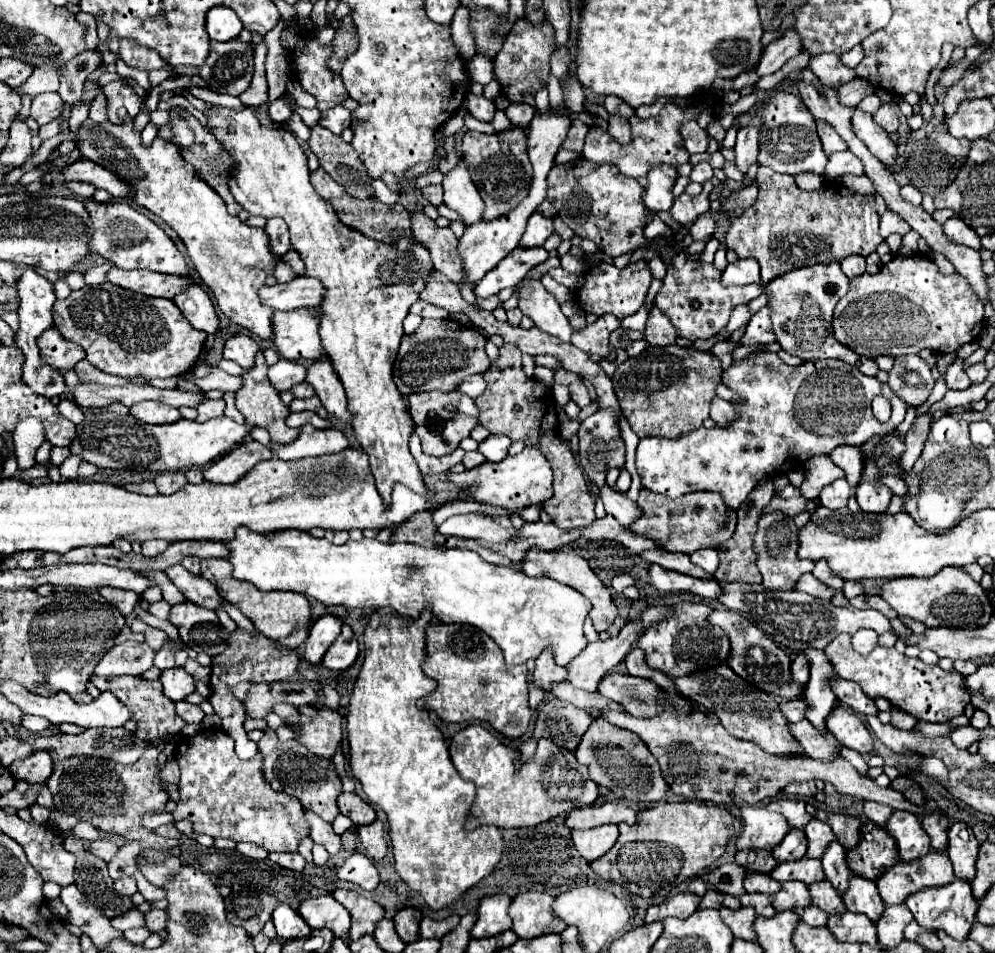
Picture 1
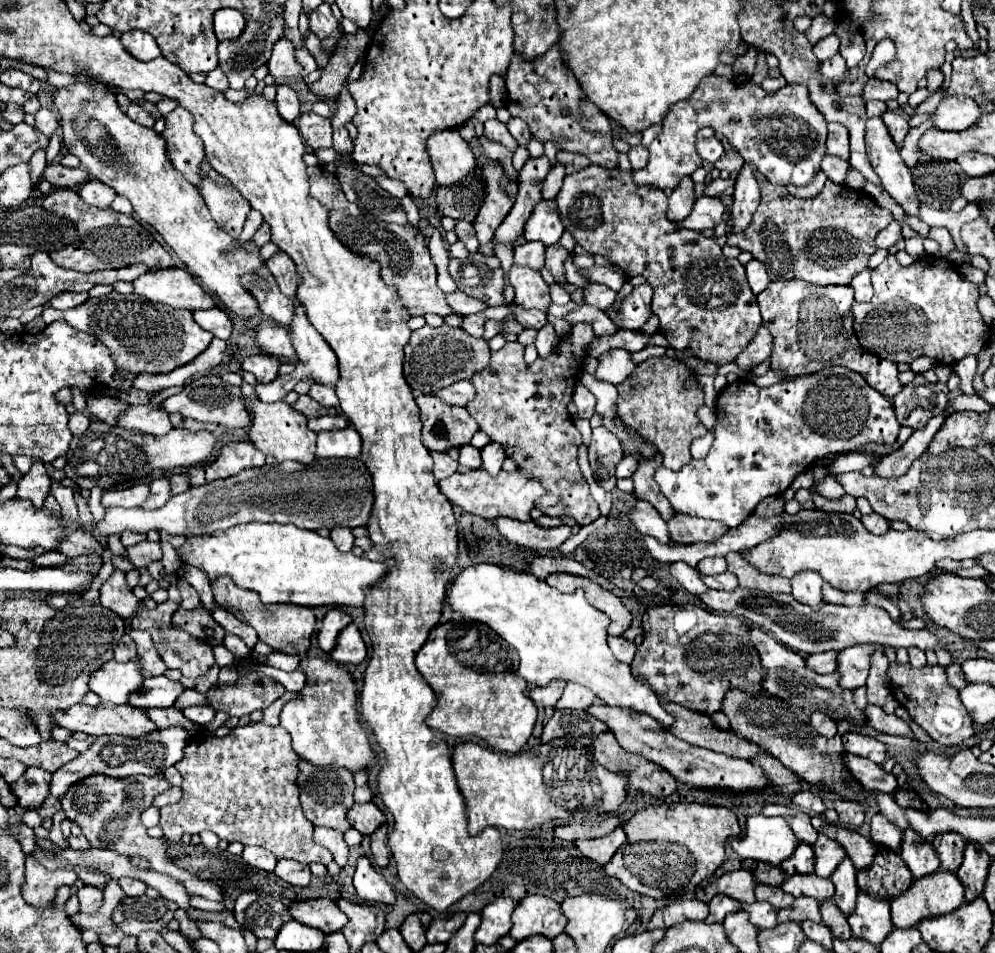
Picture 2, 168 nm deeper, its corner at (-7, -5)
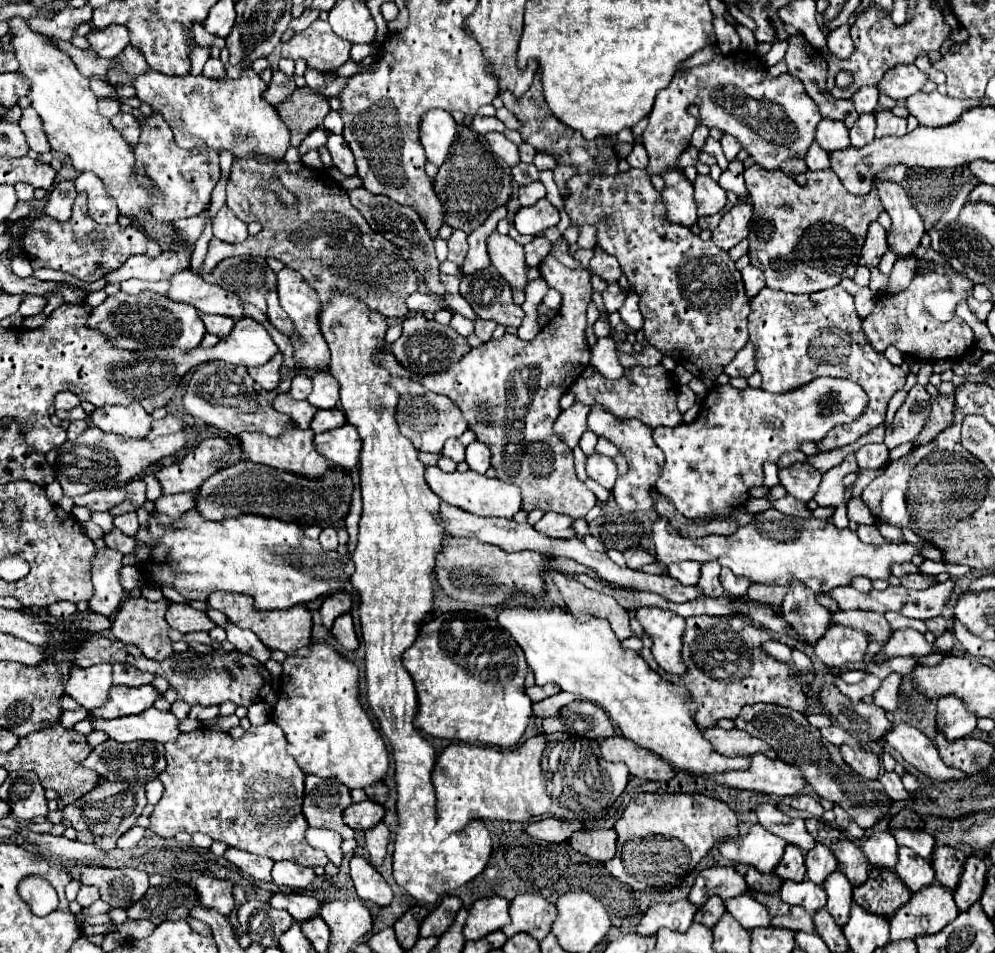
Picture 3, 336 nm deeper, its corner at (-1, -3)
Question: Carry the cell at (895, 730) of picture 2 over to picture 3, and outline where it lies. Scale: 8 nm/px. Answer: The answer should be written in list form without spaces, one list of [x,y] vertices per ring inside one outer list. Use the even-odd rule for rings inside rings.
[[[898,723],[892,731],[888,731],[884,735],[884,741],[890,747],[894,747],[910,767],[914,767],[916,771],[924,773],[926,777],[930,777],[938,783],[964,781],[968,777],[960,769],[952,769],[952,767],[944,765],[934,743],[922,731],[910,727],[910,725]]]

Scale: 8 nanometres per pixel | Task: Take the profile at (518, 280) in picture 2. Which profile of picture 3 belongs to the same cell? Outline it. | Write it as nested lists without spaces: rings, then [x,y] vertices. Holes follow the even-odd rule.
[[[492,233],[490,239],[486,239],[488,243],[488,255],[492,265],[498,269],[498,273],[512,285],[518,289],[526,287],[526,261],[524,261],[524,249],[522,245],[518,245],[514,239],[510,239],[508,235],[500,235],[500,233]]]

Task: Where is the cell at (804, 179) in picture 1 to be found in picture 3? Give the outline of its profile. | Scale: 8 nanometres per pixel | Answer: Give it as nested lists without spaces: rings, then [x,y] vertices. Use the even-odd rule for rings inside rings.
[[[786,159],[781,165],[781,171],[789,177],[794,177],[798,173],[806,173],[808,167],[802,159]]]

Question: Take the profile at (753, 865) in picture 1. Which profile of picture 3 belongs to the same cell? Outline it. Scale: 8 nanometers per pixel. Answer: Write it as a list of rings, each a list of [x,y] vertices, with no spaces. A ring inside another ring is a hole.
[[[736,865],[736,871],[744,877],[746,885],[752,891],[762,891],[762,893],[778,893],[778,887],[782,885],[782,879],[778,879],[778,875],[774,873],[760,873],[750,865]]]

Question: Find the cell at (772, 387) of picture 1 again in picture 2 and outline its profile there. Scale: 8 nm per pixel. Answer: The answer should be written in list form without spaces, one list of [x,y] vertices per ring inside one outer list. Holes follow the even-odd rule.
[[[828,367],[808,377],[790,377],[770,387],[758,387],[750,381],[738,379],[724,387],[716,401],[716,431],[714,443],[704,459],[692,459],[680,471],[670,471],[660,465],[654,473],[662,495],[670,501],[674,511],[718,519],[728,527],[738,527],[754,507],[770,495],[782,495],[794,477],[826,455],[850,453],[866,443],[892,445],[898,439],[900,423],[894,415],[894,405],[882,393],[876,393],[860,373],[848,367]]]

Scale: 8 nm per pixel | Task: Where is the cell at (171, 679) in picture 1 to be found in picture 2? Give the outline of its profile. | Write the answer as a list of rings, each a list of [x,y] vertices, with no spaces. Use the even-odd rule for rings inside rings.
[[[160,675],[160,677],[146,679],[140,691],[132,693],[128,703],[132,707],[172,707],[182,693],[184,687],[180,681],[172,681]]]

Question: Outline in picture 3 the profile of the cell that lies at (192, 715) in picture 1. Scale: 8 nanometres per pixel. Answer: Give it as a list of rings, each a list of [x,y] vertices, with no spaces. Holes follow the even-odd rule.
[[[194,705],[188,717],[190,717],[190,719],[198,719],[198,721],[210,721],[210,719],[218,717],[218,707],[202,707],[202,705]]]

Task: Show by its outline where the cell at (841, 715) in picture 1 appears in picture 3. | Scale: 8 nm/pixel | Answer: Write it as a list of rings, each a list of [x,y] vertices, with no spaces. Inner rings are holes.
[[[842,745],[840,753],[842,753],[842,759],[858,775],[864,775],[866,779],[876,779],[878,777],[878,773],[880,773],[880,759],[878,759],[876,753],[864,751],[864,749],[852,749],[848,745]]]

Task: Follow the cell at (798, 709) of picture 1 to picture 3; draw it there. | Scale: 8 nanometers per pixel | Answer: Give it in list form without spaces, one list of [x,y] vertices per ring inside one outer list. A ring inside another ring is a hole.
[[[830,725],[830,727],[824,727],[824,729],[820,729],[820,733],[822,733],[822,737],[824,739],[828,739],[832,745],[836,745],[836,747],[840,747],[840,745],[850,745],[850,747],[860,747],[862,749],[862,743],[860,741],[856,741],[848,731],[844,731],[842,727],[834,727],[834,725]]]

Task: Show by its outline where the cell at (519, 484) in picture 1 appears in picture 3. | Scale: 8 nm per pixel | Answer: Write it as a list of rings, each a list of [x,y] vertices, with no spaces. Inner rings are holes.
[[[426,467],[426,483],[430,485],[430,489],[446,503],[460,507],[468,513],[480,515],[480,517],[504,517],[504,519],[512,519],[512,515],[516,511],[520,511],[522,507],[522,497],[520,497],[520,489],[500,481],[500,479],[488,479],[486,475],[480,475],[476,471],[454,471],[454,473],[444,473],[440,467]]]

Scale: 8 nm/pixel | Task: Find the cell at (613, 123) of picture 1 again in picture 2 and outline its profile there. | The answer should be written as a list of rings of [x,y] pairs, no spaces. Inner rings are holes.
[[[634,147],[634,149],[628,151],[628,159],[632,163],[632,169],[640,169],[648,161],[648,151],[644,147]]]

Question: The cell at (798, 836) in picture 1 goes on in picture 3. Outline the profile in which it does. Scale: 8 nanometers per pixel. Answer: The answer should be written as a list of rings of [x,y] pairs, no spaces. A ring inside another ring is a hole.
[[[788,845],[784,851],[782,861],[778,863],[778,867],[774,869],[774,873],[780,879],[792,879],[792,881],[802,881],[806,875],[806,867],[804,867],[804,853],[796,847],[796,845]]]

